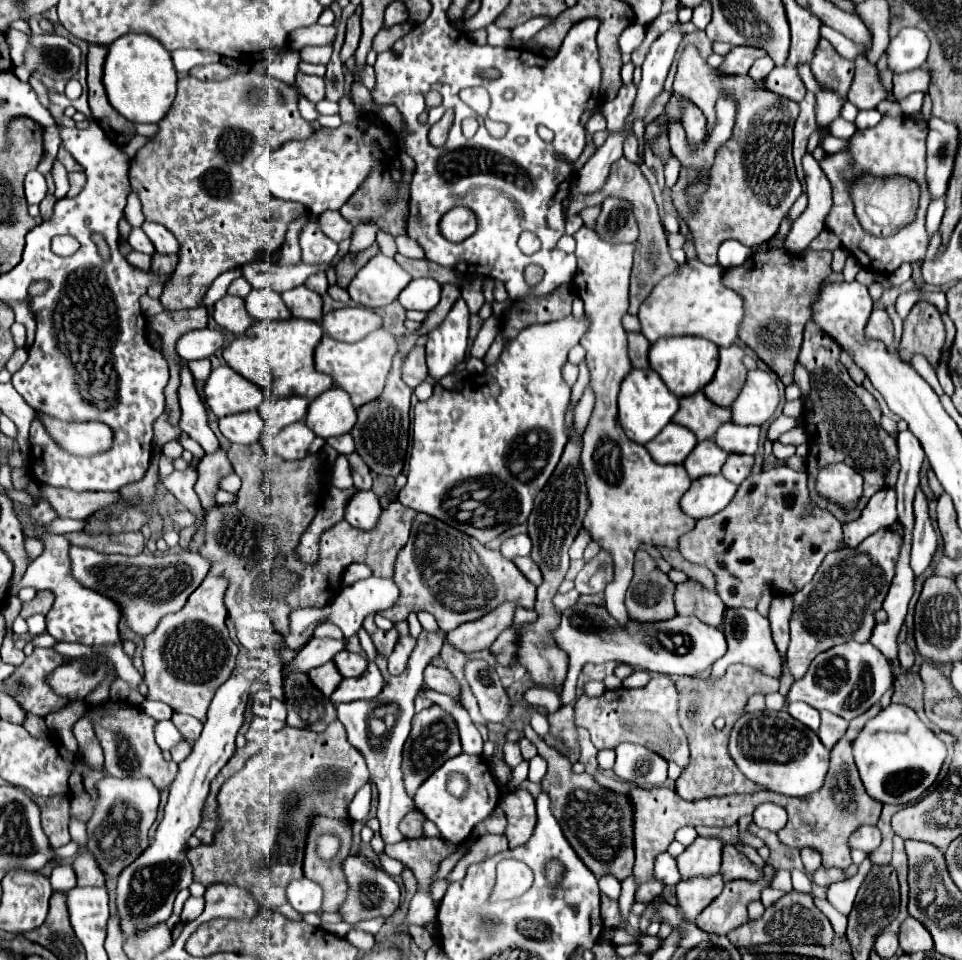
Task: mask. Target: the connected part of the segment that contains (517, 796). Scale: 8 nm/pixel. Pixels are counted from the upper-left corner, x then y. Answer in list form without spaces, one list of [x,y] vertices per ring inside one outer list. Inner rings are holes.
[[[516,789],[514,793],[502,797],[498,805],[504,809],[508,817],[506,837],[510,847],[518,847],[526,843],[532,837],[532,831],[536,827],[534,797],[526,789]]]

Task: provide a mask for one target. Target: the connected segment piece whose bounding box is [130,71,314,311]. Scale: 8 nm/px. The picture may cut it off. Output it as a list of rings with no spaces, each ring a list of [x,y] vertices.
[[[256,71],[232,73],[224,81],[200,81],[192,75],[178,81],[178,95],[158,123],[160,133],[150,137],[150,143],[136,153],[130,165],[130,185],[138,193],[144,217],[164,225],[180,243],[178,267],[160,297],[166,311],[196,307],[210,283],[228,269],[260,259],[270,261],[264,255],[280,251],[288,225],[306,213],[300,203],[280,201],[270,191],[256,191],[254,183],[250,183],[252,175],[248,177],[254,161],[264,151],[274,151],[288,139],[308,139],[314,133],[298,113],[298,97],[294,87]]]

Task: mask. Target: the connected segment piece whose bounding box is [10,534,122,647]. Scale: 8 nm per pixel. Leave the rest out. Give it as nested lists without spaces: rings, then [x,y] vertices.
[[[43,534],[40,539],[44,544],[42,555],[28,565],[22,581],[10,590],[10,594],[17,596],[22,587],[52,591],[56,599],[54,599],[50,613],[46,615],[46,631],[58,641],[84,643],[84,645],[94,645],[94,647],[118,643],[120,641],[118,623],[122,619],[120,607],[116,607],[116,603],[112,603],[112,599],[108,599],[106,595],[80,587],[80,583],[72,579],[70,563],[68,563],[70,545],[63,535]]]

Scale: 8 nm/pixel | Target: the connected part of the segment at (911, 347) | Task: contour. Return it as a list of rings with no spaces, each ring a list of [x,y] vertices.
[[[918,301],[904,319],[902,341],[898,353],[910,361],[912,353],[922,353],[934,367],[938,367],[940,351],[944,345],[944,323],[938,309],[928,301]]]

